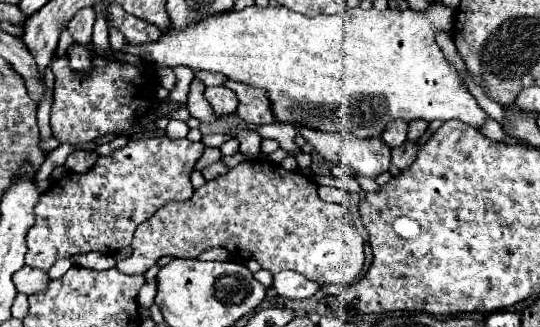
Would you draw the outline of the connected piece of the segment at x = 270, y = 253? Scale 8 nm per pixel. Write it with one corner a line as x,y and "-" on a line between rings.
264,158
246,160
246,162
240,162
238,166
230,168
228,174
218,176
218,178
214,178
214,180
208,180
202,188
194,190
194,194
192,194
190,200
164,204
152,218
148,218
146,222
142,222
142,224
136,228
134,240
132,240
132,244
130,244
130,246
132,246
132,254
130,254
128,258
118,260
116,268
118,268
120,272
124,272
124,274
144,274
148,268
152,268
152,266
156,264
156,260
158,260
160,256
196,258
196,256
202,254
206,248
222,246
222,248
226,248
226,250
232,254
232,258
238,258
238,260
256,260
264,270
270,270
272,274
278,274
278,272
282,272
282,270
296,270
296,272
308,276
310,280
318,280
320,284
326,284
326,282
330,282
330,284
352,284
352,280
362,272
364,260
366,260
366,256
364,256
364,234
362,234
360,226
358,226
356,222
352,222
352,220
354,220
354,216
352,216
352,214
348,212
348,208
344,208
342,204
324,202
324,200
318,196
318,192
316,192
316,184
314,184
310,178
306,178
304,174
300,174
300,172
288,172
288,170
284,170
280,164
268,162
268,160
264,160

